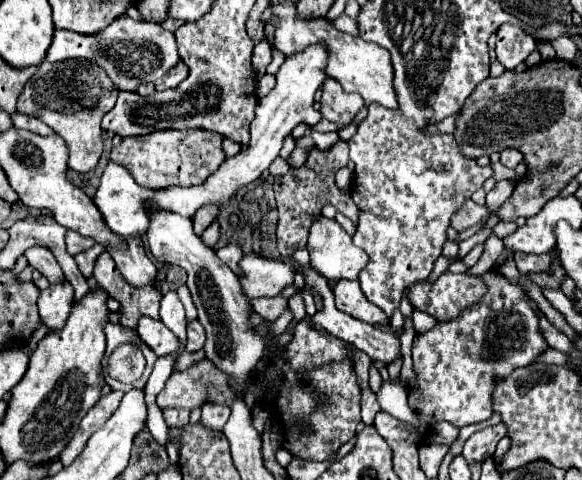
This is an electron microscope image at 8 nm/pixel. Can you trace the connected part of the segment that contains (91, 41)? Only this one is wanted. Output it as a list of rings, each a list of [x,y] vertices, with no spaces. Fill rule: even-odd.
[[[120,16],[108,28],[96,34],[78,34],[70,30],[56,30],[46,52],[46,62],[62,62],[68,58],[84,58],[98,64],[120,90],[136,90],[144,82],[156,82],[178,62],[178,46],[172,32],[162,30],[156,22],[136,22]]]

